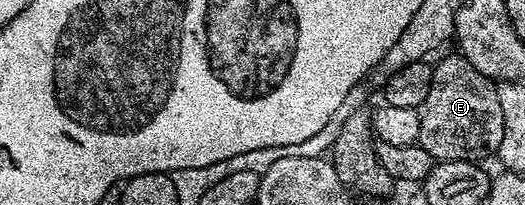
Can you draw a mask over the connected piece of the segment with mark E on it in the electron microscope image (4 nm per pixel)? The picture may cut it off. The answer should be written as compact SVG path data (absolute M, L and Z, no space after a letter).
M460 53L436 60L431 93L420 107L417 146L427 149L434 161L485 161L503 141L503 105L499 105L494 80L483 77Z

